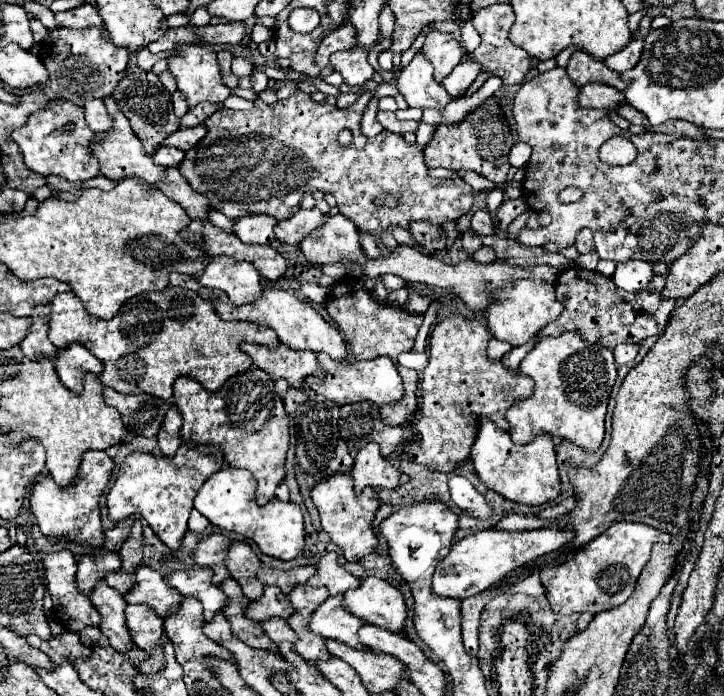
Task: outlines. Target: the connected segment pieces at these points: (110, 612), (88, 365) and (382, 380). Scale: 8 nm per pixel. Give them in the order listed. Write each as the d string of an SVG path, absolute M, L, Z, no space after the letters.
M99 580L95 584L95 588L89 594L91 604L97 608L101 622L99 622L99 630L109 638L111 646L117 652L125 652L133 642L131 636L127 632L125 626L125 614L123 608L127 606L125 600L121 598L121 594L113 588L109 588L105 584L105 580Z
M69 344L69 348L57 348L53 364L61 382L77 394L83 390L85 372L99 374L103 370L103 364L81 344Z
M323 354L323 370L325 370L325 378L307 376L305 386L315 390L317 394L337 402L339 406L349 404L349 402L359 402L359 400L371 400L371 402L383 406L389 402L397 402L403 396L401 376L399 376L395 364L385 356L373 358L373 360L343 360L343 362L339 362L339 360L333 360Z

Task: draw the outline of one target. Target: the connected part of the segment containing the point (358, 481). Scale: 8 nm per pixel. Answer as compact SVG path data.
M369 442L363 446L355 458L351 468L355 492L361 492L365 486L373 488L395 488L399 484L409 482L409 476L397 470L385 456L381 456L379 446Z

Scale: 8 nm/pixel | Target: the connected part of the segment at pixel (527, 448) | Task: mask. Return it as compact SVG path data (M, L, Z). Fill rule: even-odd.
M477 418L477 438L471 446L471 462L475 466L481 482L505 496L507 500L515 500L521 504L537 506L559 496L559 470L555 462L555 444L553 438L543 432L537 434L535 440L517 446L511 442L511 436L497 428L489 418Z

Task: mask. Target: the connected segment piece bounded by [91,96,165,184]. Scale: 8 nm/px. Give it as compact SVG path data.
M109 96L105 98L105 106L107 106L107 112L111 114L111 120L113 120L113 128L109 132L99 132L93 136L93 144L91 144L91 152L93 156L97 156L99 160L99 166L101 166L101 174L109 180L123 180L127 176L139 176L143 178L145 182L153 184L153 182L161 182L163 180L163 170L161 166L153 164L153 160L143 154L143 144L139 142L139 138L133 134L131 126L129 126L129 120L123 116L123 112L117 108L115 100Z

